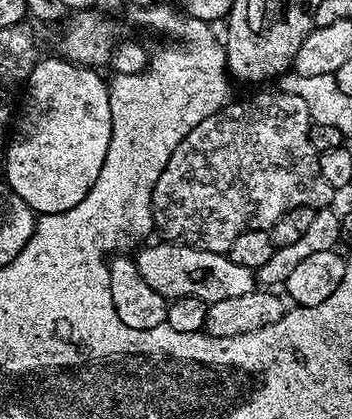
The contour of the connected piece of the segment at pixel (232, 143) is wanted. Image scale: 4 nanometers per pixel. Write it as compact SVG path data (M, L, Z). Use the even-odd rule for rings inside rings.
M278 89L261 91L250 99L230 101L207 121L199 121L171 153L171 161L159 173L153 190L153 221L166 240L194 247L207 253L226 254L235 245L235 237L244 231L272 228L283 213L296 207L328 208L335 189L319 173L319 153L311 145L307 104L295 93Z

